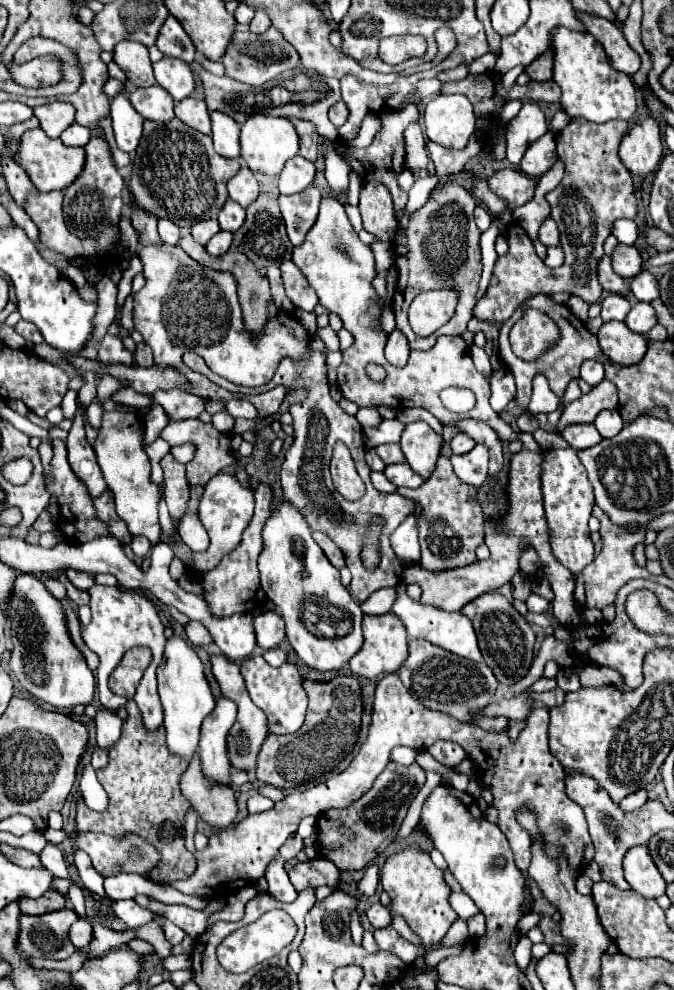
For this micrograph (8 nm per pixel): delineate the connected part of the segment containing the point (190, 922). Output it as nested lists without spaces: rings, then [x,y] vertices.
[[[138,895],[134,898],[134,901],[153,913],[163,915],[174,925],[182,927],[186,931],[186,935],[190,935],[192,939],[196,939],[198,935],[202,935],[206,931],[210,913],[216,913],[224,907],[222,899],[210,899],[204,909],[192,909],[192,907],[180,904],[166,905],[146,895]]]

